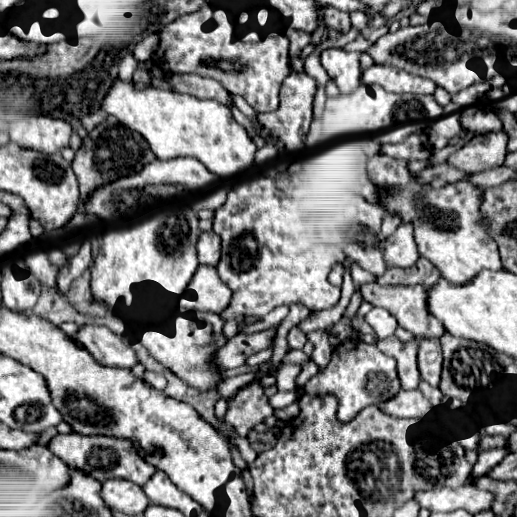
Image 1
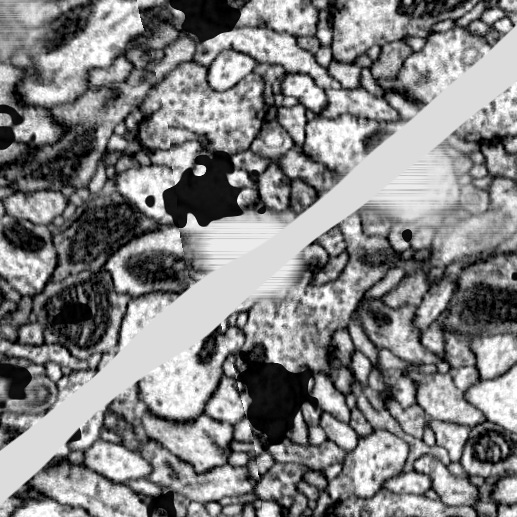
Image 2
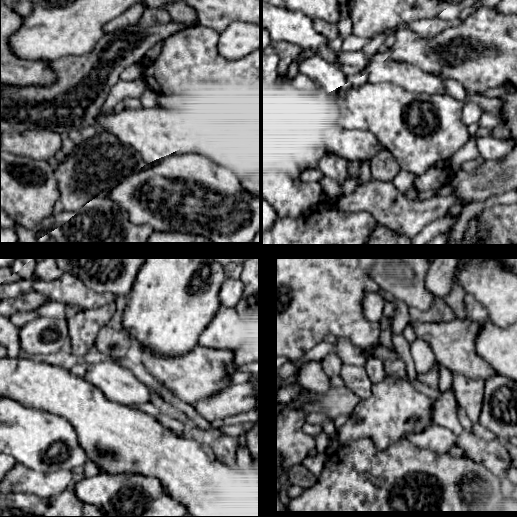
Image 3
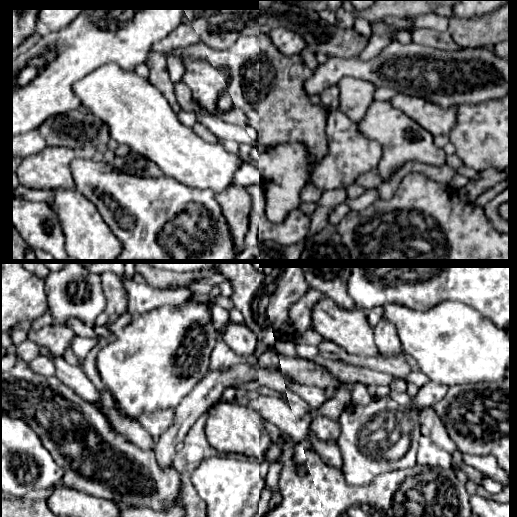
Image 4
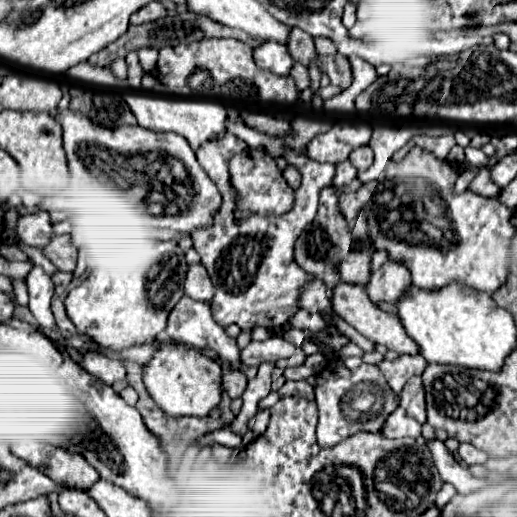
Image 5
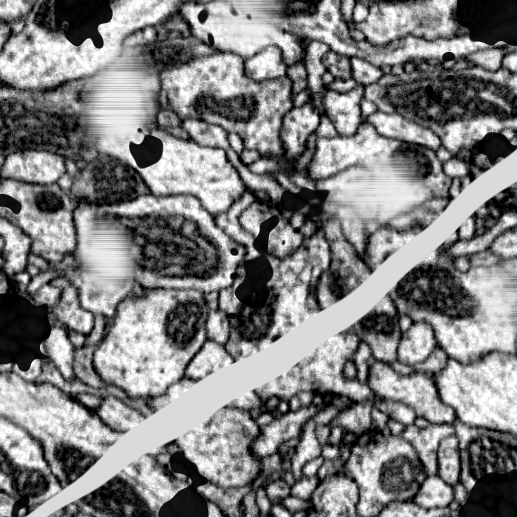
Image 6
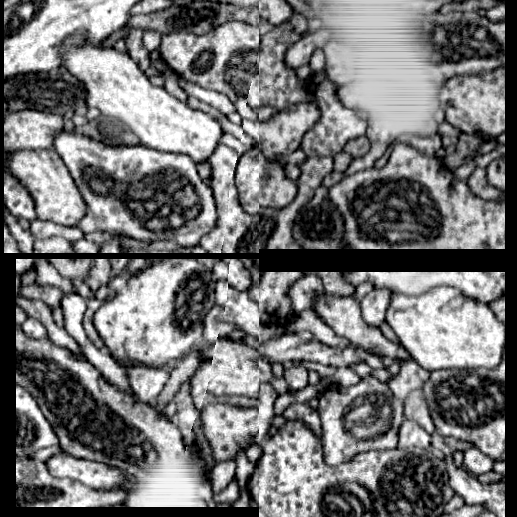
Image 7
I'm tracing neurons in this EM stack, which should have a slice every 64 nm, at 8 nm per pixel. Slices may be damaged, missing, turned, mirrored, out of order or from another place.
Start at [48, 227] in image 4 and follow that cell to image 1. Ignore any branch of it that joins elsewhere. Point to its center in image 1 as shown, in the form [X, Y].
[18, 233]

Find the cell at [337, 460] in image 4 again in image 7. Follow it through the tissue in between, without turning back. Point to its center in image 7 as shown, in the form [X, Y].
[303, 413]

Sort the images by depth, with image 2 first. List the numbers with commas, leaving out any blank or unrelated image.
2, 3, 1, 6, 5, 7, 4

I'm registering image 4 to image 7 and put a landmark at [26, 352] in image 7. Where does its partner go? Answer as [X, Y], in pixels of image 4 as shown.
[30, 389]

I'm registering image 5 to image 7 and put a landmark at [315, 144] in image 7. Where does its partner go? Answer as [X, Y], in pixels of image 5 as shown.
[322, 151]

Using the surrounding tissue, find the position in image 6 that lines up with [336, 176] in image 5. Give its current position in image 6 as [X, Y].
[344, 223]

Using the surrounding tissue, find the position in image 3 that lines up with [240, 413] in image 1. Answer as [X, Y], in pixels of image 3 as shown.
[282, 449]

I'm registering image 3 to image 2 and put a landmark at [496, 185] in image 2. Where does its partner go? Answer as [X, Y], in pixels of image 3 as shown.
[507, 133]

